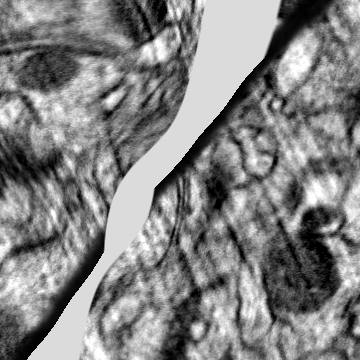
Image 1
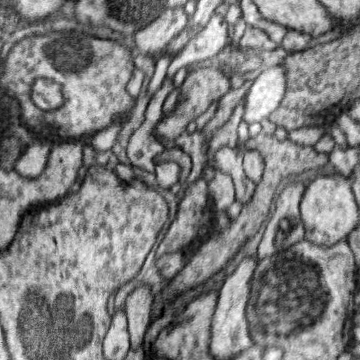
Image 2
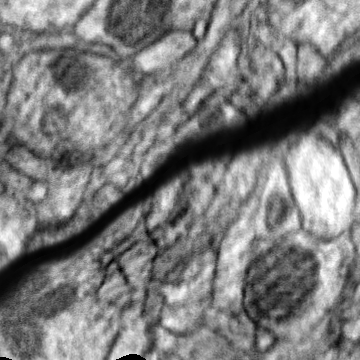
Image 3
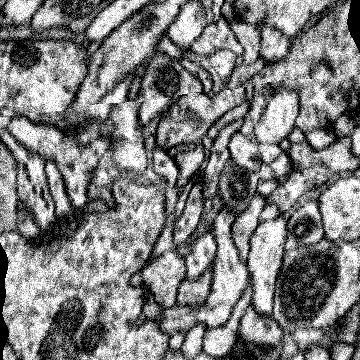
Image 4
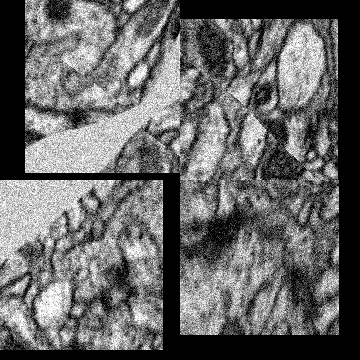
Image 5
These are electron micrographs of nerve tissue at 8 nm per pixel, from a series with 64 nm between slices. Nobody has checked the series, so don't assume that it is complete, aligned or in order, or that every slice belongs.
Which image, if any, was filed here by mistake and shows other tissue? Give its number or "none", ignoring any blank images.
none

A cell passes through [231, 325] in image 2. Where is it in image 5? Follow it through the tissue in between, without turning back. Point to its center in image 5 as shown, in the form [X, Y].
[254, 138]

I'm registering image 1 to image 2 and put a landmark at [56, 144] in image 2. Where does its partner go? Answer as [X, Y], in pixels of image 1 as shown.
[28, 170]

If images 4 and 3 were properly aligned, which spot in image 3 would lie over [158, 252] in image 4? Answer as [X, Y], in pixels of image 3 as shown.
[129, 234]

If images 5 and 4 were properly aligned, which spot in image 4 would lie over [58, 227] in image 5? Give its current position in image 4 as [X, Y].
[233, 57]

